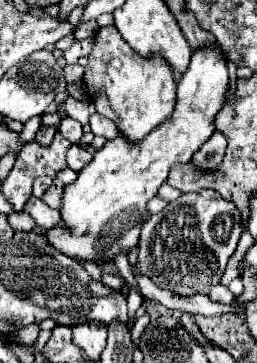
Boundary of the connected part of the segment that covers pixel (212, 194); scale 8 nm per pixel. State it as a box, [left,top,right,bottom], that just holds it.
[139,189,241,295]

